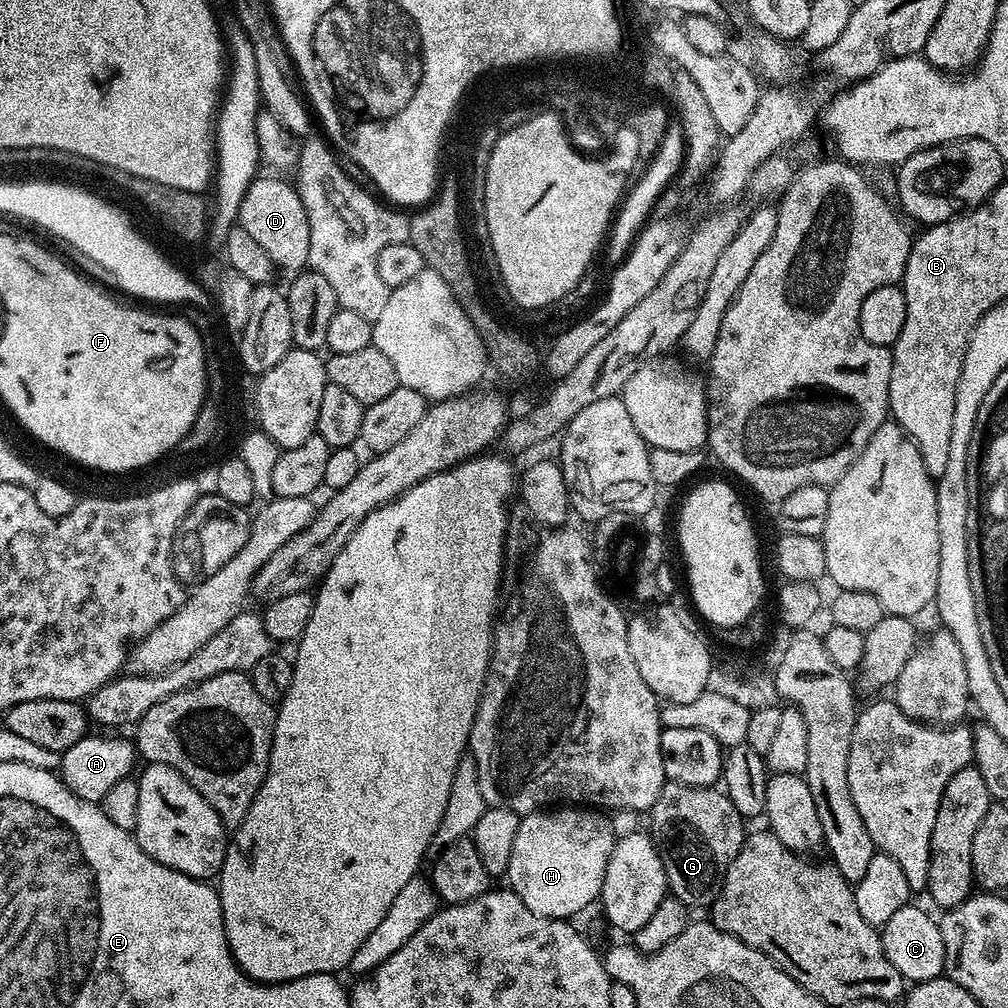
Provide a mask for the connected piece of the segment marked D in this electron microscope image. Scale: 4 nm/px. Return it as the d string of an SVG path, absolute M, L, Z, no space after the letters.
M257 175L252 185L246 190L240 207L238 227L247 230L259 242L262 250L266 250L266 254L270 254L270 258L275 262L277 269L289 268L289 273L295 274L308 268L308 259L310 258L310 218L306 218L306 206L302 206L302 198L296 192L295 187L289 181L287 184L284 181L287 179L281 178L279 175L267 175Z

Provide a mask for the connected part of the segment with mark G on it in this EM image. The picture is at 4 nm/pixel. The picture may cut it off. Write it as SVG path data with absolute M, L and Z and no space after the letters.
M665 783L650 809L650 835L660 851L666 870L668 891L689 909L707 909L716 901L730 862L744 844L745 817L734 810L734 802L719 787L699 788L689 784Z

